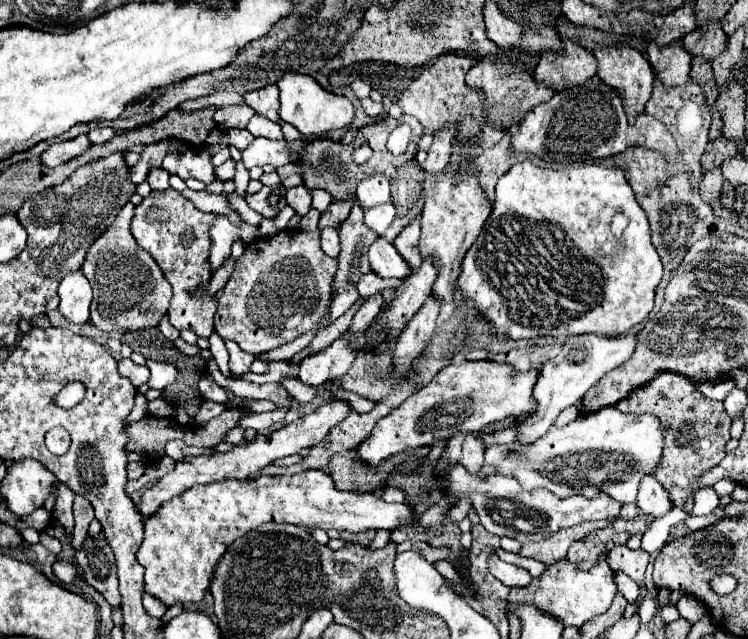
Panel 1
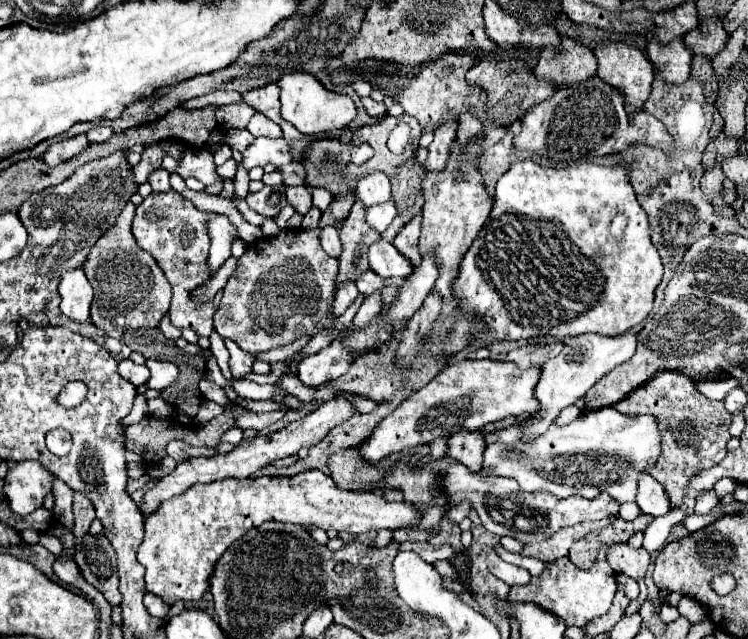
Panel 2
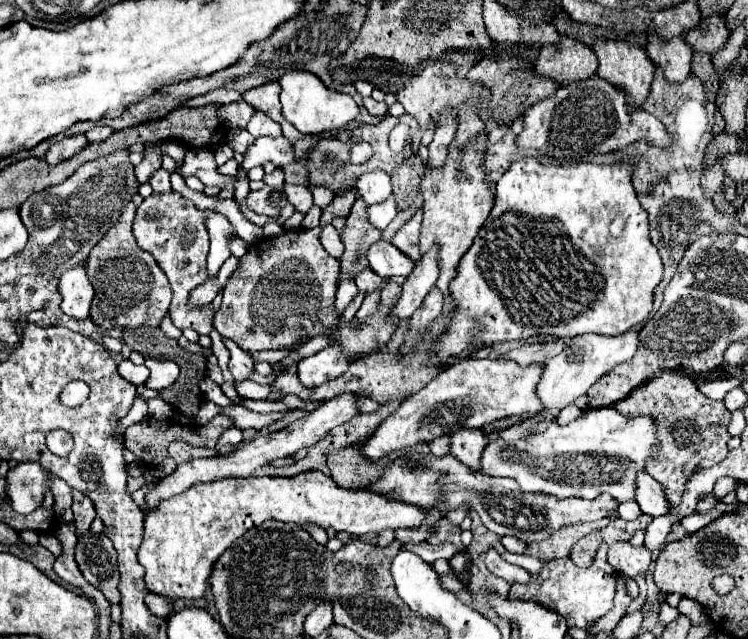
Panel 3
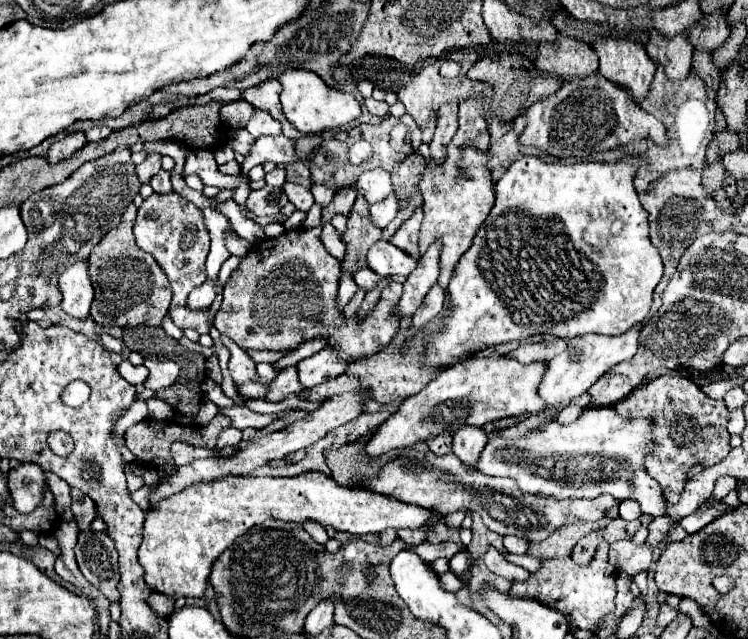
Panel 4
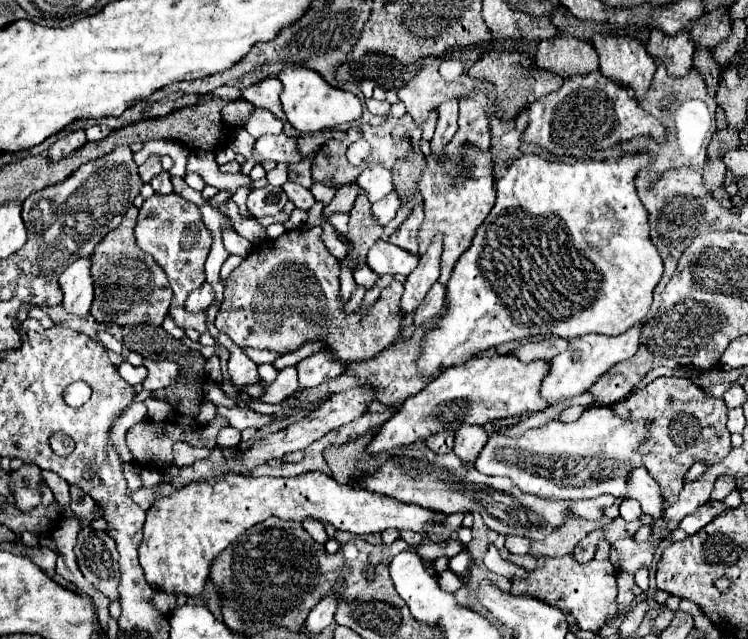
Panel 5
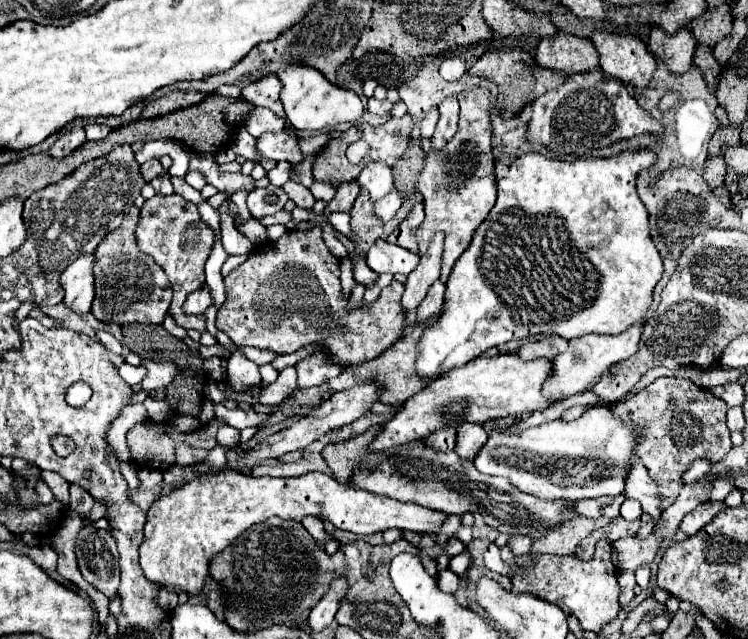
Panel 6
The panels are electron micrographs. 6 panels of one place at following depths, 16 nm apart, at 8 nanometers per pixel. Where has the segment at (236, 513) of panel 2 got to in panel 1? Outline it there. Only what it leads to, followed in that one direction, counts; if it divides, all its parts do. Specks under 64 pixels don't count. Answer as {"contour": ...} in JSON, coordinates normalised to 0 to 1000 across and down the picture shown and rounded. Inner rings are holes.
{"contour":[[[406,736],[390,745],[348,745],[337,751],[297,751],[273,761],[259,761],[251,770],[225,782],[214,792],[214,798],[193,817],[193,845],[182,867],[184,879],[193,886],[193,914],[195,926],[214,936],[219,948],[233,945],[265,945],[278,926],[278,914],[289,895],[289,883],[302,864],[302,858],[316,845],[329,839],[334,829],[342,829],[353,817],[377,817],[396,820],[409,829],[430,826],[430,829],[463,829],[463,833],[489,833],[489,829],[527,829],[532,820],[551,817],[551,795],[545,789],[516,789],[503,773],[473,773],[455,770],[447,764],[444,748],[433,748],[430,736]]]}

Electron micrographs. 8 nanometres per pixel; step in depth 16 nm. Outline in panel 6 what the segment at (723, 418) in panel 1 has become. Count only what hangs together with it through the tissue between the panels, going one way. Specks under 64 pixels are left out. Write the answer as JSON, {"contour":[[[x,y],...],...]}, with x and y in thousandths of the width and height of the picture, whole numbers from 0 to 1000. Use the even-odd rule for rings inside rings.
{"contour":[[[880,592],[845,623],[829,626],[816,638],[840,664],[861,664],[864,682],[856,692],[856,714],[869,745],[880,761],[885,761],[882,770],[888,773],[882,782],[888,795],[904,786],[914,757],[912,742],[928,720],[941,717],[949,723],[963,723],[979,701],[976,673],[971,667],[973,635],[968,626],[955,623],[941,607],[914,592]]]}

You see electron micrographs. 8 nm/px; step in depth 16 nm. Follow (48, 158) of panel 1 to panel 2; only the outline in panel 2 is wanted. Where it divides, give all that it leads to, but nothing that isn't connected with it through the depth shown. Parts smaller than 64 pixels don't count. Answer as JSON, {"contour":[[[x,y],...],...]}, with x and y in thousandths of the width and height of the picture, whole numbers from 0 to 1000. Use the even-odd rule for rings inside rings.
{"contour":[[[107,210],[107,213],[102,213],[102,216],[91,216],[91,219],[86,219],[86,222],[70,225],[70,228],[56,241],[56,250],[59,250],[61,260],[72,263],[72,260],[78,260],[78,257],[83,257],[83,254],[104,244],[104,241],[112,238],[112,232],[118,232],[118,228],[120,228],[118,216],[115,216],[112,210]]]}

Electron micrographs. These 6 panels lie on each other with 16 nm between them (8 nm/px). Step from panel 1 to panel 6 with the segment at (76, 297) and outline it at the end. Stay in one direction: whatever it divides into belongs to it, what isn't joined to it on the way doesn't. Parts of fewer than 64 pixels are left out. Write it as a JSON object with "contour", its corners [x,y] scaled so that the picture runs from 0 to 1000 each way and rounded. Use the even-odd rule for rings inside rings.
{"contour":[[[126,397],[107,401],[107,407],[96,410],[80,432],[80,448],[86,451],[86,479],[107,495],[120,488],[126,469],[123,413]]]}

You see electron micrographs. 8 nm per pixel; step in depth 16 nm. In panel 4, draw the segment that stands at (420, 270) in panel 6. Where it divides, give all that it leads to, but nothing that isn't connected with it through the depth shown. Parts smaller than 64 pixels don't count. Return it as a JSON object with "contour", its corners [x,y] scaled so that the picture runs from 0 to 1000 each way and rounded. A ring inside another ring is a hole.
{"contour":[[[578,382],[578,388],[561,404],[553,426],[540,441],[540,457],[532,469],[527,495],[551,495],[553,485],[564,476],[572,454],[586,438],[586,394],[588,382]]]}

